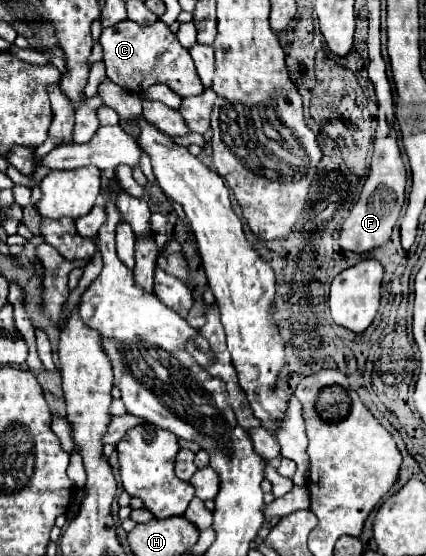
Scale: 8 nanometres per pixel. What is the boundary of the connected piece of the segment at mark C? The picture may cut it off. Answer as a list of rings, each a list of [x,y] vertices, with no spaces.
[[[123,20],[117,26],[103,28],[99,44],[103,48],[103,62],[107,68],[107,76],[117,86],[129,92],[139,92],[139,88],[147,90],[155,82],[167,84],[183,98],[203,92],[203,86],[201,86],[201,80],[197,78],[197,70],[189,50],[185,50],[177,42],[177,36],[161,20],[151,26],[139,26],[135,22]]]

